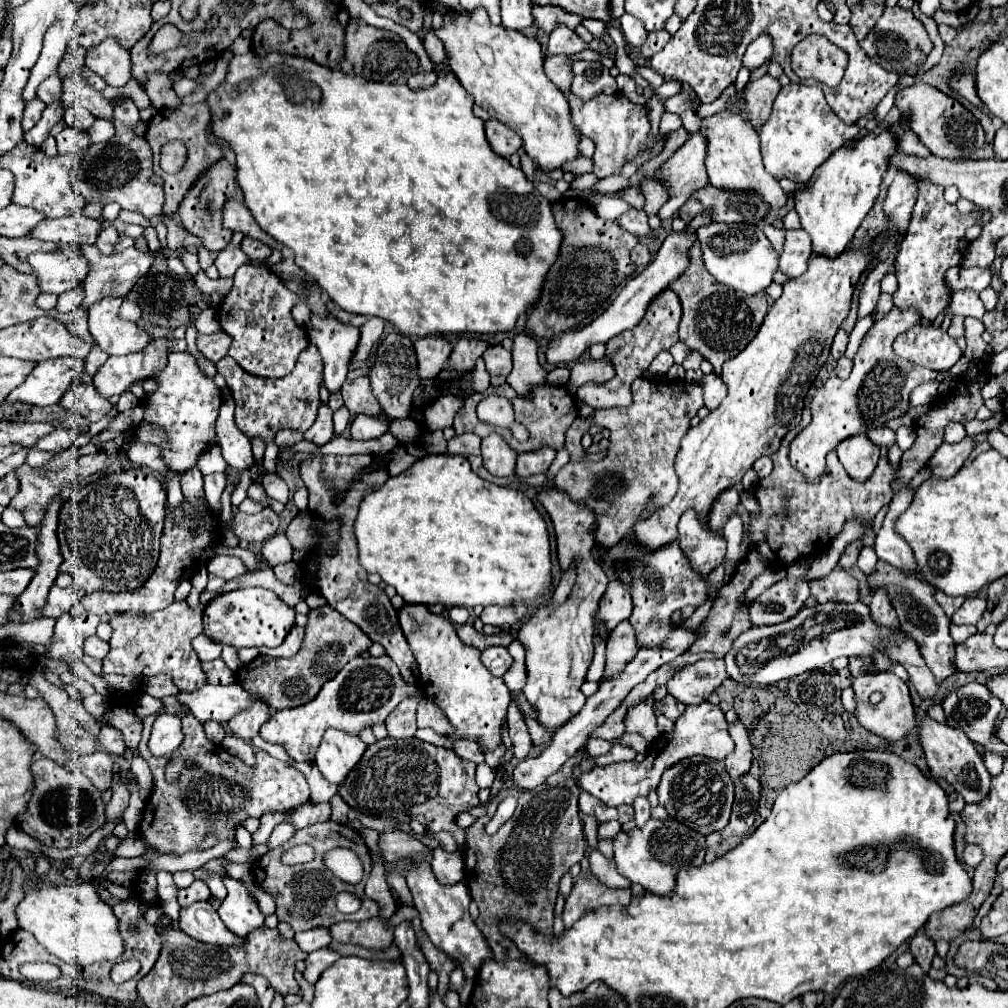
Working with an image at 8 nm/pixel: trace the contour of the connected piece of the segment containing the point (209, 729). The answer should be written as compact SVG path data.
M205 721L203 727L205 727L205 733L207 733L207 739L213 741L215 745L221 745L221 741L225 737L225 731L223 731L221 723L217 723L217 721Z

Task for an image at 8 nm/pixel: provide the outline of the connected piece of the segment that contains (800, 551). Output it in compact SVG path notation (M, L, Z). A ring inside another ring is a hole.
M805 407L801 423L791 429L783 439L777 449L777 453L771 453L769 457L773 459L773 471L765 479L761 479L755 487L755 497L761 503L761 515L753 517L751 515L751 539L757 545L755 549L765 557L765 561L773 561L773 565L791 565L797 559L803 557L813 557L819 551L829 545L829 541L841 533L845 521L849 517L861 517L865 525L869 525L869 531L873 531L873 519L877 511L887 505L893 497L891 493L891 481L895 477L895 469L889 465L887 457L879 459L879 465L875 473L871 475L869 481L865 483L855 483L843 465L839 463L836 451L831 451L826 457L825 475L821 483L805 483L801 473L791 467L787 453L789 453L789 443L791 439L807 427L811 421L811 413Z

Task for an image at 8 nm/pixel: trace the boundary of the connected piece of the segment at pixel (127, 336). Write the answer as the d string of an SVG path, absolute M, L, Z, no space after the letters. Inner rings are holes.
M103 297L89 311L89 331L95 343L109 355L125 355L143 349L149 335L131 321L119 321L117 311L123 297Z

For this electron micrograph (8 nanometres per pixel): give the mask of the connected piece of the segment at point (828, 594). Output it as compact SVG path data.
M831 571L817 581L809 581L809 589L819 603L855 603L859 599L859 583L847 571Z

